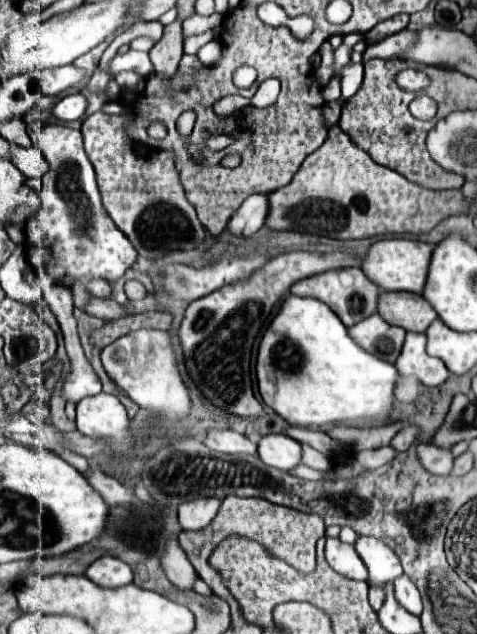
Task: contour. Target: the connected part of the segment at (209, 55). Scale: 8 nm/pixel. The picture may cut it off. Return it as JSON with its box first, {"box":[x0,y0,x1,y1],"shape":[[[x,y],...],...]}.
{"box":[197,41,221,65],"shape":[[[209,41],[197,53],[197,57],[203,65],[213,65],[219,59],[219,55],[221,55],[221,43],[219,41]]]}

